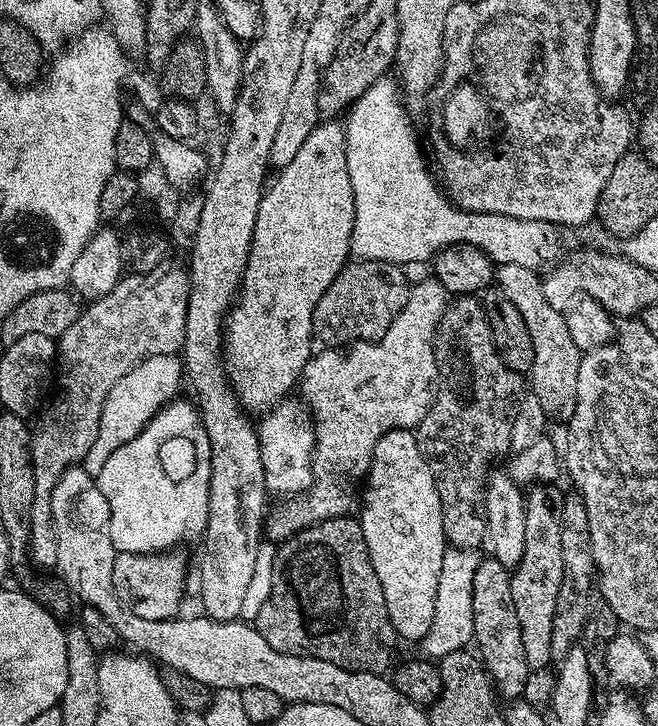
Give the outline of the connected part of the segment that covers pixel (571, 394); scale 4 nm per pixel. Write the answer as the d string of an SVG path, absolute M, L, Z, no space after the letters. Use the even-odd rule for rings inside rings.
M517 264L499 265L494 272L494 284L506 294L506 298L510 298L510 302L514 302L518 314L522 314L522 322L526 322L526 330L530 330L530 342L534 342L531 395L538 398L549 421L567 422L574 414L578 398L578 366L582 354L578 346L574 346L574 338L570 338L570 330L564 321L565 313L546 298L544 282L537 269Z

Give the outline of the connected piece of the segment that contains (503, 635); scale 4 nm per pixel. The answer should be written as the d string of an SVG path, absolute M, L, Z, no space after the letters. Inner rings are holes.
M495 558L481 559L478 570L474 570L474 648L490 677L492 688L508 702L523 697L530 671L526 650L522 647L518 613L514 611L514 594L510 594L511 585L512 572Z

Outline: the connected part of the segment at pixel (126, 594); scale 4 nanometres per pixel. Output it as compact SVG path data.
M180 550L134 554L122 552L114 562L114 590L123 604L131 607L138 618L147 620L171 620L177 615L184 600L184 579L188 576L188 564Z

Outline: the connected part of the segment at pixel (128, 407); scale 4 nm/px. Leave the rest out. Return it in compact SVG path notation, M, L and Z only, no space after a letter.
M158 354L157 356L148 356L141 364L134 366L134 370L130 370L130 374L123 376L110 389L110 394L106 394L106 402L102 406L102 422L98 422L98 438L94 438L94 446L90 446L86 458L83 460L83 468L91 476L99 477L102 466L106 466L106 458L110 458L110 454L114 454L114 450L118 450L118 446L133 440L160 413L162 408L177 399L179 392L176 391L180 388L180 380L182 384L185 376L186 373L179 355Z

